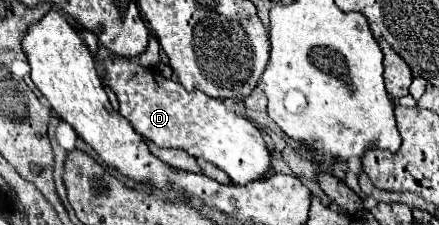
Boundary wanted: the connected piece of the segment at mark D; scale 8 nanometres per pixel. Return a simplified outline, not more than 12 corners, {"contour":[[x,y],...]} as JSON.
{"contour":[[124,58],[120,114],[236,186],[272,170],[262,132],[222,100]]}

